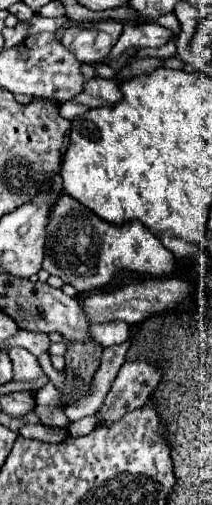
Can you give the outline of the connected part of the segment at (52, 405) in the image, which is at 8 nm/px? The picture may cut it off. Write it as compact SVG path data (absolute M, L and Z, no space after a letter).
M49 381L41 390L36 393L35 414L44 425L67 427L71 424L64 411L58 409L60 392Z

